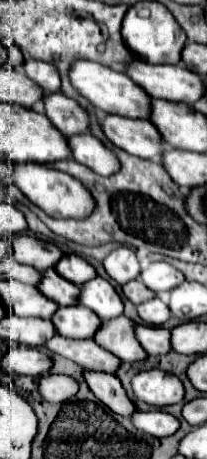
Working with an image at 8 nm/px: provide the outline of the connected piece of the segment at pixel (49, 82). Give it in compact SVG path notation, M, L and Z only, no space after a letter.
M25 59L21 67L23 67L25 75L31 77L45 93L59 91L59 73L57 73L57 69L51 63L35 61L35 59Z

